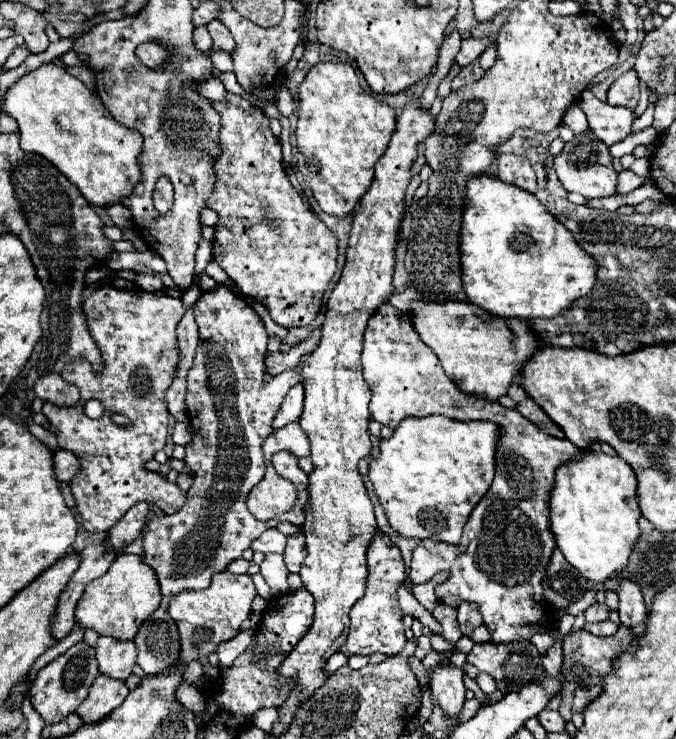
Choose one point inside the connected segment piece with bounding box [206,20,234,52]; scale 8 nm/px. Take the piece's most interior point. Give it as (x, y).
(224, 40)

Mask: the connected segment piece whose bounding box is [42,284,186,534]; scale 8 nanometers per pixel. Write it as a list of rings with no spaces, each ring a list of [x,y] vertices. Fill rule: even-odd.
[[[102,284],[88,300],[84,300],[84,312],[88,312],[88,328],[92,328],[92,336],[96,344],[102,350],[104,356],[104,372],[96,374],[90,370],[88,364],[68,364],[64,368],[64,380],[76,384],[80,388],[80,404],[70,408],[58,408],[50,402],[44,402],[42,414],[48,418],[48,422],[56,428],[56,440],[62,450],[72,452],[78,462],[80,470],[76,476],[68,482],[74,502],[76,502],[76,514],[82,520],[84,530],[88,532],[108,532],[136,502],[150,502],[158,508],[162,508],[166,514],[174,514],[182,508],[186,500],[186,492],[178,486],[166,480],[166,476],[158,472],[146,470],[146,462],[154,458],[158,450],[166,444],[166,426],[168,426],[168,404],[166,404],[166,390],[174,382],[178,364],[180,364],[180,350],[178,350],[178,336],[176,328],[182,318],[182,300],[168,296],[164,292],[146,292],[140,288],[134,290],[120,290],[110,284]],[[88,400],[100,400],[106,408],[104,416],[98,420],[92,420],[84,414],[84,404]],[[114,414],[122,414],[130,420],[130,426],[118,426],[112,422]]]

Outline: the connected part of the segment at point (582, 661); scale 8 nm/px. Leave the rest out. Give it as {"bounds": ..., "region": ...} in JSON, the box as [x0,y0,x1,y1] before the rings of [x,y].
{"bounds":[560,624,638,722],"region":[[[620,624],[616,634],[600,638],[594,636],[586,630],[576,630],[568,636],[562,638],[562,650],[564,650],[564,664],[562,664],[562,672],[564,672],[564,682],[560,688],[560,716],[570,722],[574,714],[580,714],[588,708],[588,704],[592,700],[596,700],[602,694],[602,684],[608,672],[612,672],[614,668],[614,660],[622,654],[628,652],[634,646],[634,640],[638,636],[632,632],[632,628]]]}

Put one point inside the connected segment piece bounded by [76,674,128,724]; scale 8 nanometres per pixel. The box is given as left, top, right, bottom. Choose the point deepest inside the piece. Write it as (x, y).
(105, 694)

